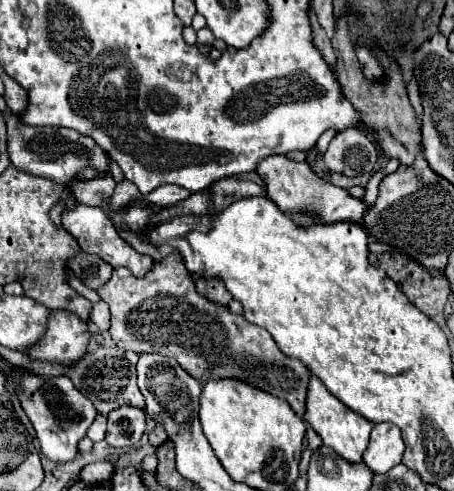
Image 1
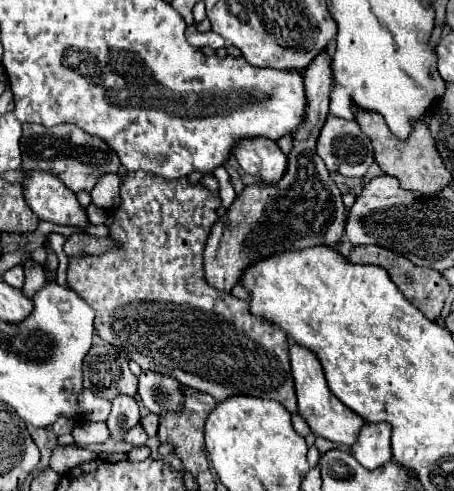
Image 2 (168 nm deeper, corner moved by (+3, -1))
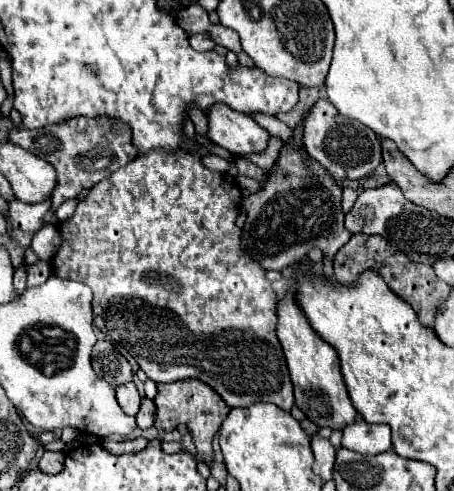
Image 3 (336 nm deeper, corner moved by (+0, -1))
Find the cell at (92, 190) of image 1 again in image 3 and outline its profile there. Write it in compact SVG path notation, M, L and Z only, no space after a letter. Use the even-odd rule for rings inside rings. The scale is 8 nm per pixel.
M77 199L66 200L56 211L56 217L59 221L64 221L71 217L76 209L78 204Z

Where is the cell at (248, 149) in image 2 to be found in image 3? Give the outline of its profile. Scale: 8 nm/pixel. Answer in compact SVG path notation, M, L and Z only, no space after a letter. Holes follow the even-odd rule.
M214 105L208 113L208 137L228 149L234 157L262 153L268 147L268 131L252 117L236 113L226 105Z

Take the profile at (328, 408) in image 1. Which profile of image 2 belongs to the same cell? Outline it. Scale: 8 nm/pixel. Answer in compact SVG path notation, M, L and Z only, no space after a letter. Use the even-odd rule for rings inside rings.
M299 343L289 345L289 359L291 359L291 373L295 379L295 393L297 393L297 405L299 405L299 415L309 423L311 431L319 437L325 437L333 441L339 447L351 447L357 439L357 431L363 427L363 419L353 413L349 407L345 407L329 389L325 381L325 373L321 367L319 357L309 351L307 347L301 347Z

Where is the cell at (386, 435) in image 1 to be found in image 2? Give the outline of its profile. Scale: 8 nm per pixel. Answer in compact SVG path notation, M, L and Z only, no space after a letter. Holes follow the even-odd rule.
M365 423L349 453L367 469L383 467L391 461L391 425Z

